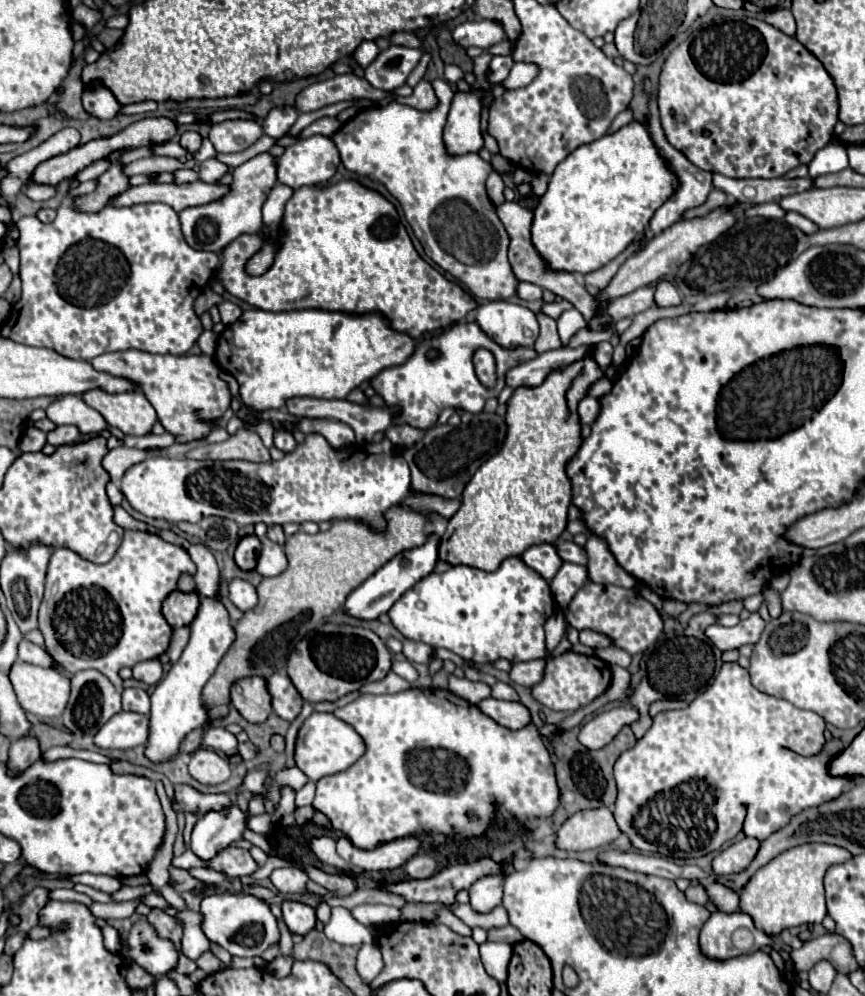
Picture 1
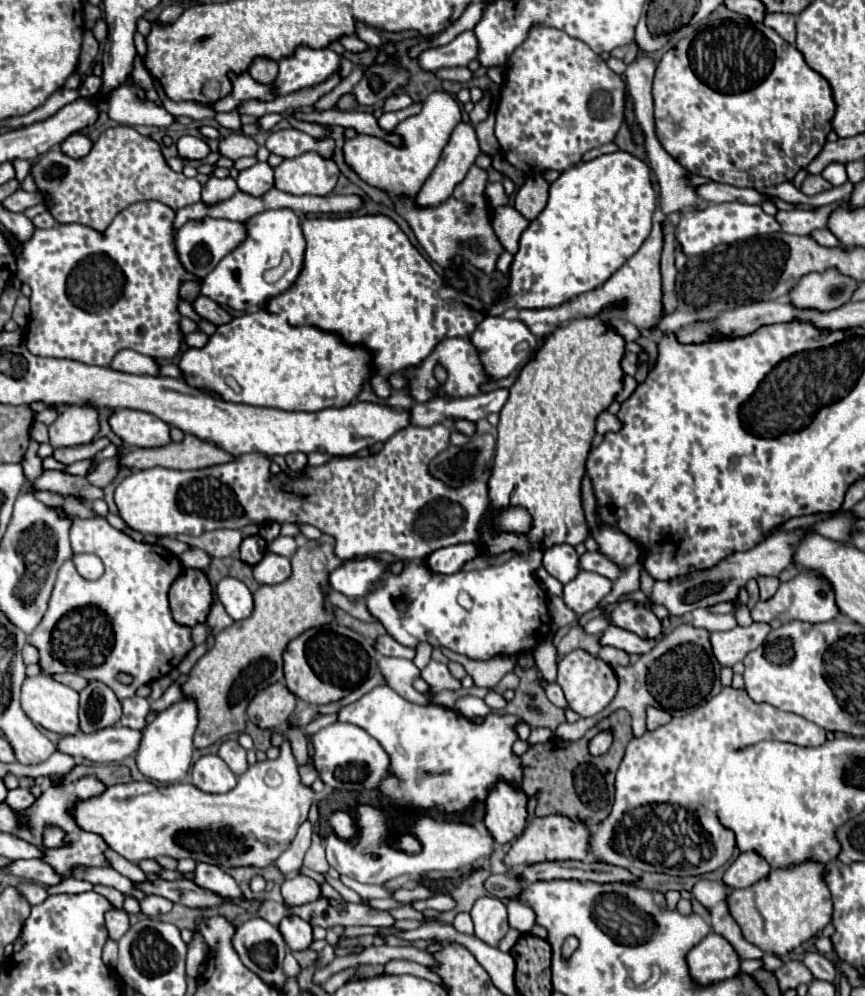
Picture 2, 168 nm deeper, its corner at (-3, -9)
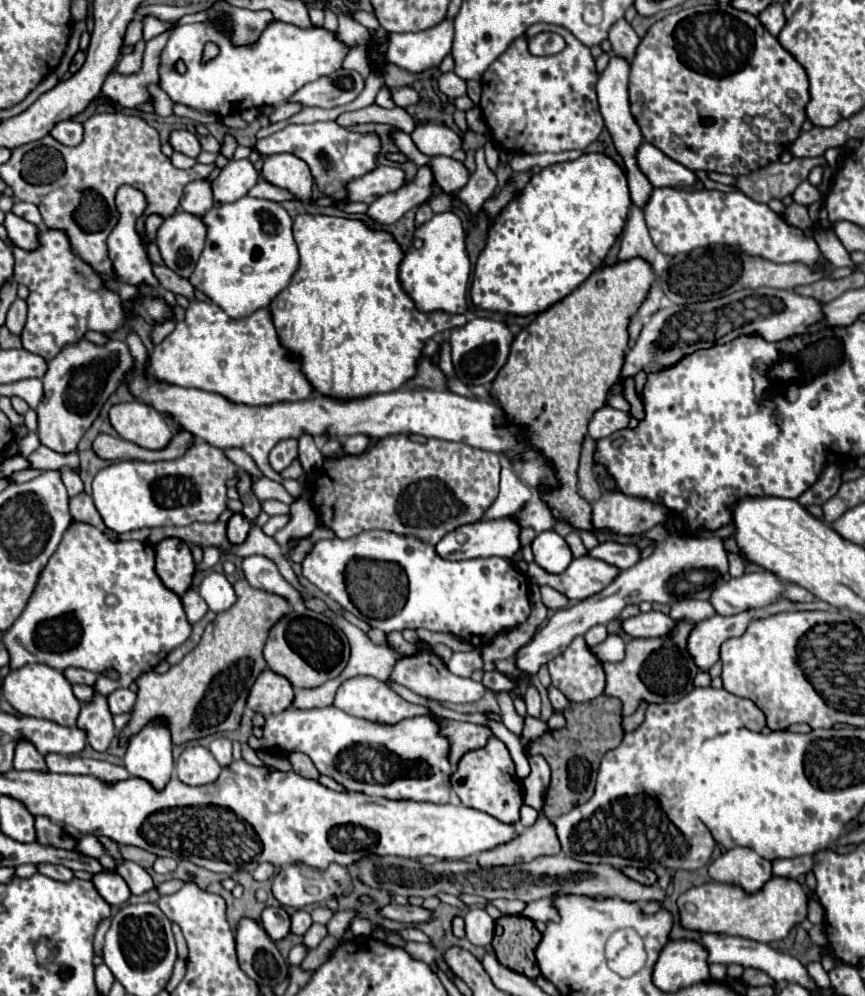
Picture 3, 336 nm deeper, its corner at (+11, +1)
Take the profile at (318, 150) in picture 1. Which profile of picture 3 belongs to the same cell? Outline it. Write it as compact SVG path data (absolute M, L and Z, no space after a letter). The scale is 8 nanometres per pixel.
M289 153L267 157L263 163L263 177L271 185L287 189L299 201L303 203L311 201L313 177L309 167L299 157Z

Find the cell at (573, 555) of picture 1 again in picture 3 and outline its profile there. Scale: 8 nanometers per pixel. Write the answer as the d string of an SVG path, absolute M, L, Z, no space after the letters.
M605 541L605 543L597 545L595 549L591 549L589 555L597 557L597 559L603 559L603 561L607 561L611 565L617 565L619 569L629 569L637 561L641 561L641 549L635 543L623 545L623 543Z

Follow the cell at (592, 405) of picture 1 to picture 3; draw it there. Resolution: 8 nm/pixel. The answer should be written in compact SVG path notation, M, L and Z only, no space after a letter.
M605 405L605 407L601 407L601 409L593 415L593 419L591 419L591 423L589 423L589 435L591 435L591 439L599 441L599 439L609 437L611 433L615 433L615 431L619 431L619 429L629 427L629 419L631 419L631 417L629 417L627 413Z

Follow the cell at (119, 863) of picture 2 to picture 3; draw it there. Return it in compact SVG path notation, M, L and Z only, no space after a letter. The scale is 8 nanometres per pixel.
M37 817L35 821L35 829L37 829L37 841L43 845L51 845L51 847L59 847L59 849L73 849L75 847L75 839L63 833L63 827L53 823L47 817Z

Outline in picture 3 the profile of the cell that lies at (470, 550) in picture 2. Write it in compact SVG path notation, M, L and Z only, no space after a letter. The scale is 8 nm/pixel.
M503 517L495 521L477 521L473 525L461 525L457 529L469 537L465 545L455 541L455 531L447 533L437 543L437 553L443 559L461 561L473 557L505 557L511 559L521 549L519 521L515 517Z

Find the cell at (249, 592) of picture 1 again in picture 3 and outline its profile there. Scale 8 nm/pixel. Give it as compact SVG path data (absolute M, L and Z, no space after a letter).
M211 571L203 579L203 583L199 587L199 595L205 599L209 609L215 613L227 611L235 603L233 585L227 581L227 577L223 573L215 573L215 571Z

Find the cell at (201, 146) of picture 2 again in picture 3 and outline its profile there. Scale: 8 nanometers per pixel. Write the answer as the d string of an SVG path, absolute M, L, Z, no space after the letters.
M173 131L171 133L171 145L175 151L185 153L187 157L197 157L201 153L201 145L197 135L189 133L189 131Z

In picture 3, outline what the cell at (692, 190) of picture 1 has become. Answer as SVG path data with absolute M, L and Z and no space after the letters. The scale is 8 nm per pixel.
M625 17L613 23L613 27L609 29L609 41L613 45L613 53L619 57L625 57L627 61L633 59L635 49L639 45L639 37L633 31L633 27L625 21Z

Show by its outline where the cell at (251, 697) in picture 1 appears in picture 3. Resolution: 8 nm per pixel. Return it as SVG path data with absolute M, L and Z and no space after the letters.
M265 669L251 687L247 707L267 717L289 709L293 705L293 699L295 691L289 679L281 677L279 673L273 673L271 669Z

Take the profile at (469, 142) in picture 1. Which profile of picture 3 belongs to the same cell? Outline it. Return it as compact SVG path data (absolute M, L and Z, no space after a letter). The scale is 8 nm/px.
M419 167L417 177L409 185L373 201L369 205L367 215L379 225L391 225L391 223L399 221L409 209L413 209L415 205L421 205L423 201L427 201L431 197L431 193L433 193L431 183L433 183L431 169Z

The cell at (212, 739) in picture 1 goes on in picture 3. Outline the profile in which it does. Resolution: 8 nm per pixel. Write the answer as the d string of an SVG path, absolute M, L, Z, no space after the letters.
M225 737L215 739L215 741L209 745L209 751L211 751L213 757L219 761L221 767L227 767L227 765L233 761L233 755L231 755L231 741L225 739Z

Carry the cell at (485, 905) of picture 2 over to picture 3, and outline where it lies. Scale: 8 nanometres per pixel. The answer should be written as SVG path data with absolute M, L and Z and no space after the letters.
M469 909L465 917L467 939L475 947L489 947L493 939L493 919L487 915L485 909Z

